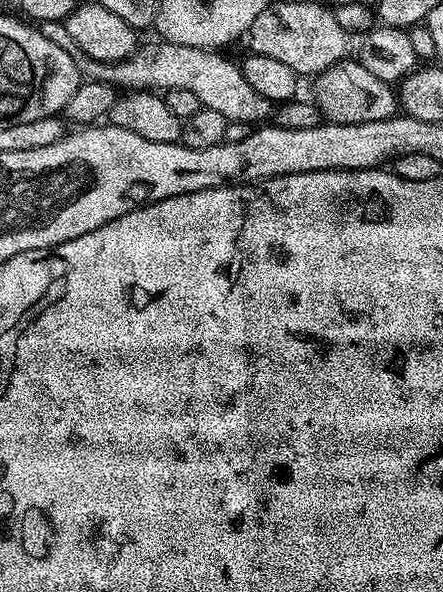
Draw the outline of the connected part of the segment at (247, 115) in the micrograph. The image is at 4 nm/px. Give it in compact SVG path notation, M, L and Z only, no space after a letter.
M160 41L159 46L140 45L134 54L120 62L98 62L75 44L75 50L69 51L73 64L77 64L80 75L92 82L108 82L116 88L126 91L149 90L166 92L173 88L189 88L203 106L213 108L213 112L221 112L228 122L250 122L263 124L272 117L273 103L265 100L261 92L256 92L245 80L243 67L238 61L225 58L219 50L202 50L178 46L172 42Z

